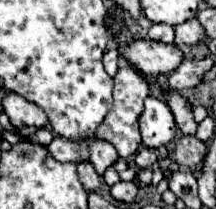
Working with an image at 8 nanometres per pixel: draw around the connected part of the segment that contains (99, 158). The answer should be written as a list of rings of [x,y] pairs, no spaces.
[[[94,141],[90,149],[90,161],[98,175],[102,175],[116,159],[118,159],[118,153],[108,141]]]

